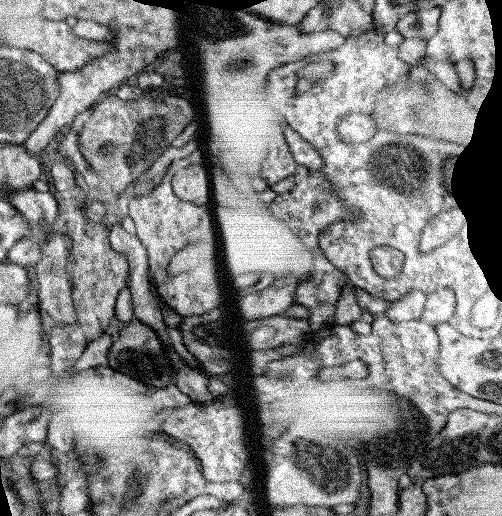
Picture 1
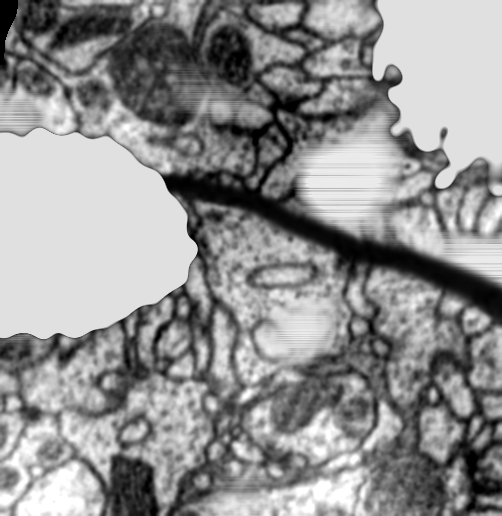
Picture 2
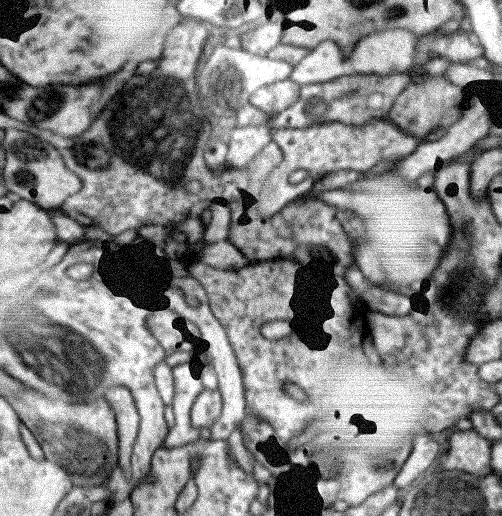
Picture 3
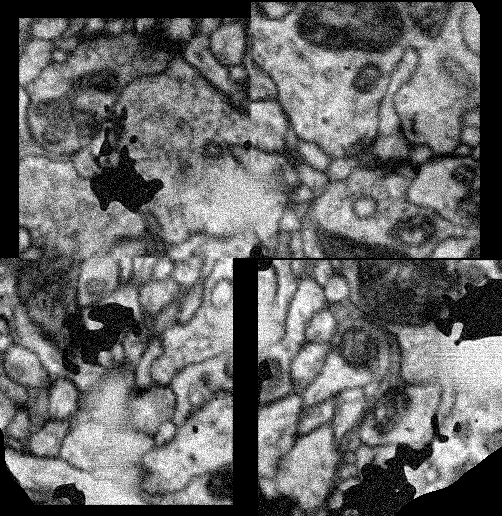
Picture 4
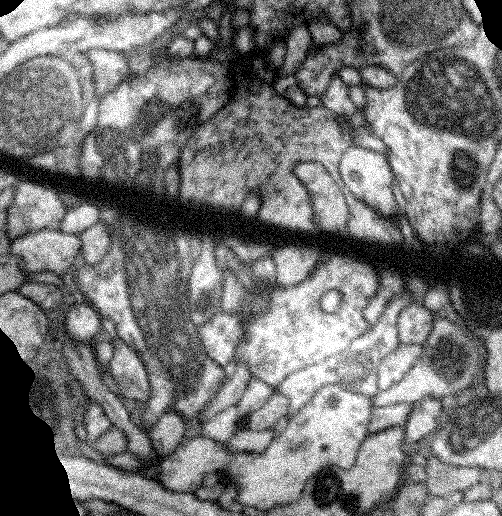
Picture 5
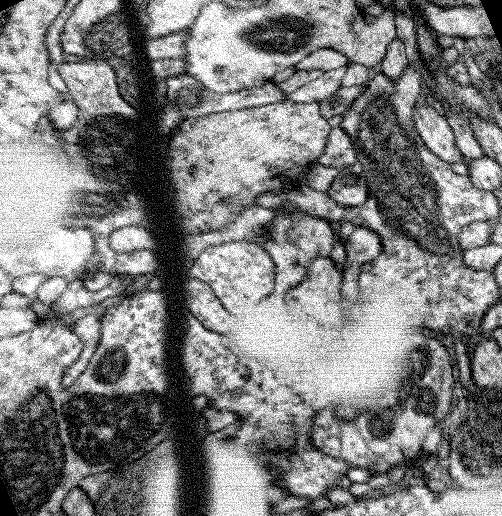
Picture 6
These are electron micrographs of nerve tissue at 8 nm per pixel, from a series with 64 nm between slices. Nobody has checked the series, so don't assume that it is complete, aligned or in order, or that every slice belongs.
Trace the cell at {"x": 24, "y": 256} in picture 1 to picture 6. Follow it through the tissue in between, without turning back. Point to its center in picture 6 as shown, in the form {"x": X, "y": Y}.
{"x": 484, "y": 257}

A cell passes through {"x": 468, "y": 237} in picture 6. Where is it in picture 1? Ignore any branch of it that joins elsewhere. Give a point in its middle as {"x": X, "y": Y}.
{"x": 54, "y": 293}

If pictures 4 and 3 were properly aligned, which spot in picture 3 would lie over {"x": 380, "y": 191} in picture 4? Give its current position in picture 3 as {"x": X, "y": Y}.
{"x": 104, "y": 206}

